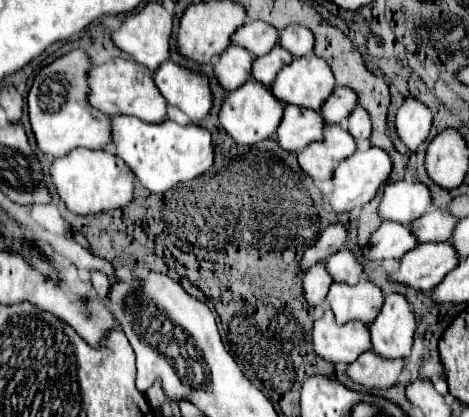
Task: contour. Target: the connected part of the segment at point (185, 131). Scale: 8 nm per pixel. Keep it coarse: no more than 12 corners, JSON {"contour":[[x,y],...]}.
{"contour":[[113,117],[117,155],[165,193],[213,167],[209,129]]}

